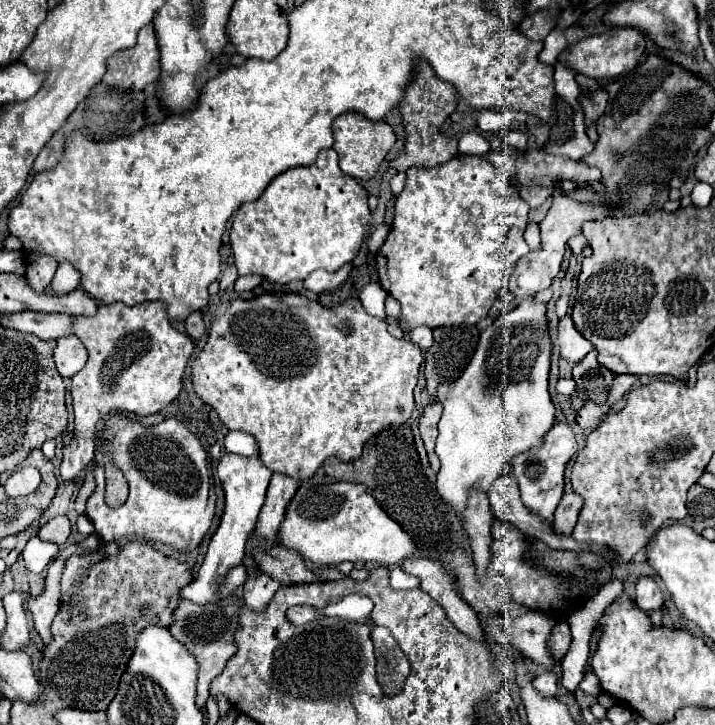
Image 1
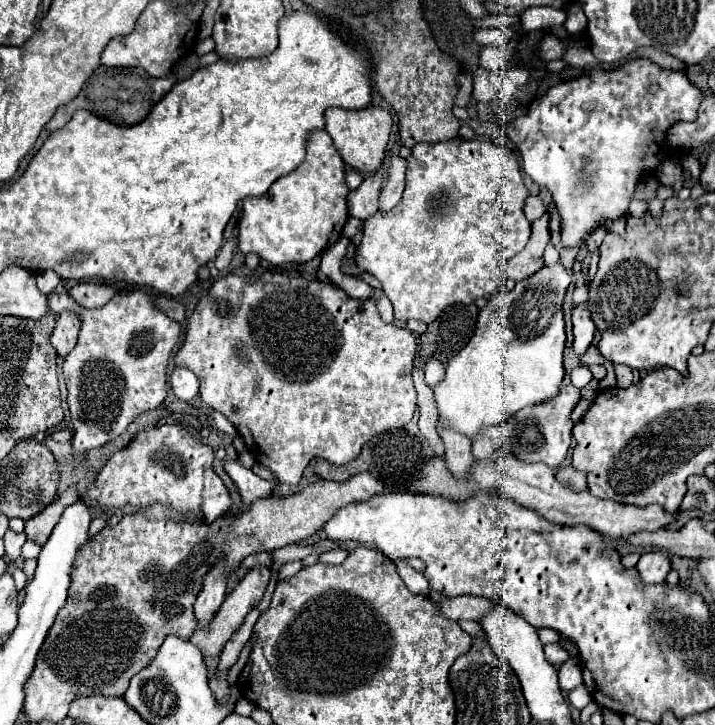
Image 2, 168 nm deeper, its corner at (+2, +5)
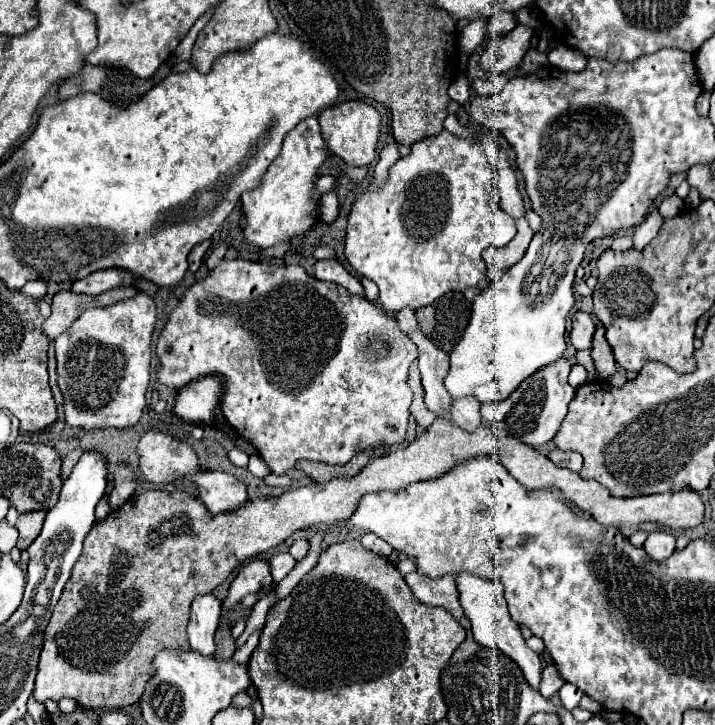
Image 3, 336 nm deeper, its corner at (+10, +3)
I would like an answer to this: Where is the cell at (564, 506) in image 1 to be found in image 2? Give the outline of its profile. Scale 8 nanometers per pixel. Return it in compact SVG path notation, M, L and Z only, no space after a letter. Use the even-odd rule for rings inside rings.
M562 466L558 472L556 472L556 480L562 484L562 486L568 486L572 488L574 492L582 492L586 490L586 480L584 480L584 474L578 474L578 470L572 470L572 466Z

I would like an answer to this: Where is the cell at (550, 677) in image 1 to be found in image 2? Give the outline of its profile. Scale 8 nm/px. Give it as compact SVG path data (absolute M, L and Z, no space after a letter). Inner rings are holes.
M560 644L544 646L544 654L546 654L546 660L548 660L552 666L556 666L556 664L560 664L560 662L566 662L566 660L570 658L568 652L566 652Z

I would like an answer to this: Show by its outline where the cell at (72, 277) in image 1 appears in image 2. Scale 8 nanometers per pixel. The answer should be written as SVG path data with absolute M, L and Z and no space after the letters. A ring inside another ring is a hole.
M44 270L36 278L38 278L38 286L40 286L40 292L42 294L50 294L62 282L62 278L54 270Z

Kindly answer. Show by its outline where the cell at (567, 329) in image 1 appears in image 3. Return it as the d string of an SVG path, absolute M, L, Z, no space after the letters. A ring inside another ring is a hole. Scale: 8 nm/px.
M576 312L572 316L572 332L570 332L572 346L576 350L588 350L592 346L592 336L594 336L594 318L592 318L592 314Z

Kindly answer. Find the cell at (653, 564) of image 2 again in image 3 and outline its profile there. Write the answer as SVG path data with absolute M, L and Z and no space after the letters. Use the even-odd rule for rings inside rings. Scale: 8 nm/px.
M654 530L648 534L644 548L648 556L652 556L652 560L666 560L676 548L676 536L668 530Z

